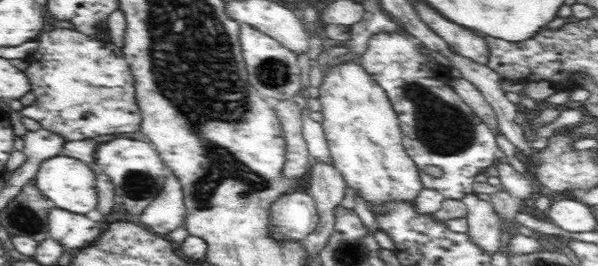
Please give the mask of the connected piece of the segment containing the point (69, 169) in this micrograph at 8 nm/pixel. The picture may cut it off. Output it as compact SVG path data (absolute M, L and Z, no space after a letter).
M58 155L40 162L40 169L35 179L37 189L50 200L52 206L74 214L88 214L98 206L97 176L96 172L81 160Z

